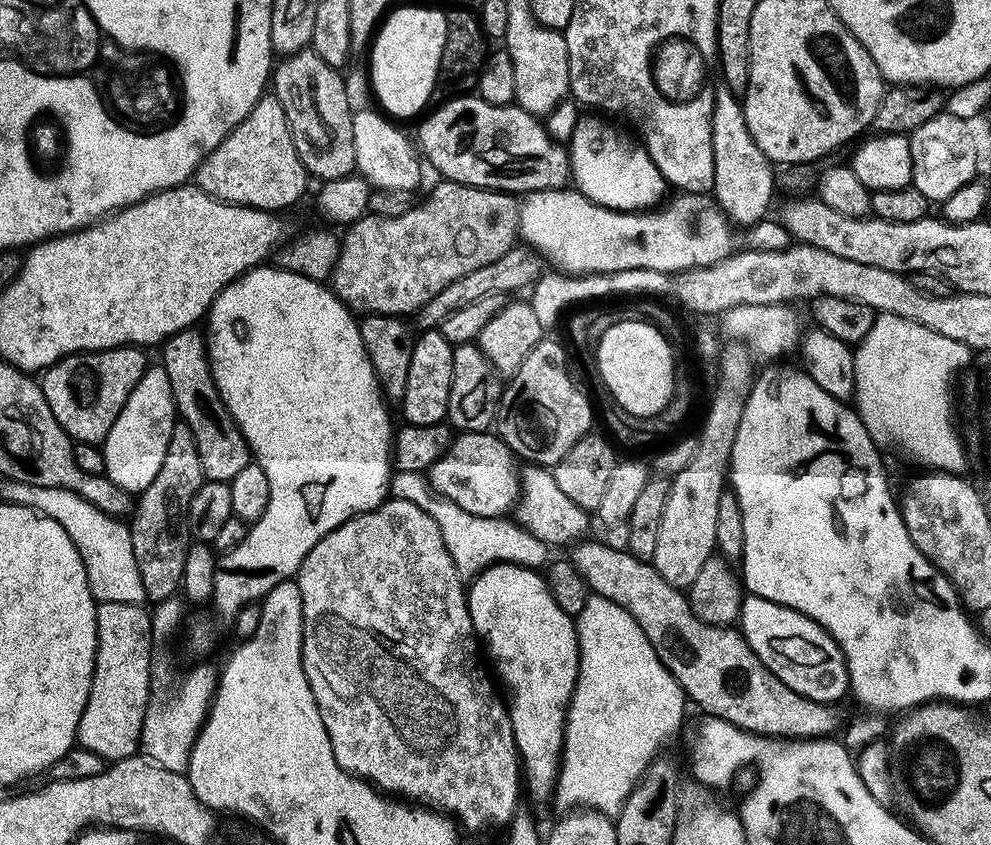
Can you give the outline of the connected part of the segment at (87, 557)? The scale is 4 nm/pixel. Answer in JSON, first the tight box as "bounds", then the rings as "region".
{"bounds":[1,481,145,603],"region":[[[9,481],[1,496],[5,501],[21,504],[58,522],[76,543],[78,554],[86,566],[88,585],[97,602],[145,603],[142,574],[138,574],[138,562],[134,562],[131,527],[123,519],[100,511],[98,506],[84,500],[73,490],[58,487],[37,487],[28,483]]]}

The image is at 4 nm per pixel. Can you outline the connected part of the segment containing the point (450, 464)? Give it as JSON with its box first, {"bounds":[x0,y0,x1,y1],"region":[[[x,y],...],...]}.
{"bounds":[427,431,520,518],"region":[[[491,431],[459,433],[427,471],[432,491],[468,514],[497,518],[507,515],[520,497],[516,458],[500,437]]]}

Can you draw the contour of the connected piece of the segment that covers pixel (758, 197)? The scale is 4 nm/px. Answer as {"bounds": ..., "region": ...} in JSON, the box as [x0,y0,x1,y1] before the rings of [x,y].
{"bounds":[712,82,778,228],"region":[[[720,82],[715,85],[716,101],[712,111],[712,145],[714,146],[714,182],[712,192],[716,204],[724,212],[729,223],[737,227],[750,228],[767,217],[772,200],[772,187],[778,184],[772,178],[772,161],[758,150],[758,142],[746,126],[744,106],[741,97],[735,96],[728,85]]]}

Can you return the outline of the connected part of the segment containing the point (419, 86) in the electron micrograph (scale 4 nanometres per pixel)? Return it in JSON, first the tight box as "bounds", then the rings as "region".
{"bounds":[370,8,448,117],"region":[[[395,8],[387,13],[370,44],[372,88],[380,99],[379,107],[389,117],[419,117],[429,107],[428,99],[431,98],[432,91],[436,88],[436,80],[438,81],[440,76],[448,18],[443,11],[440,13],[436,8]]]}

